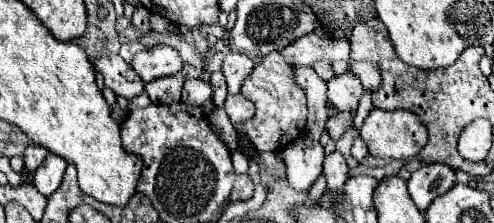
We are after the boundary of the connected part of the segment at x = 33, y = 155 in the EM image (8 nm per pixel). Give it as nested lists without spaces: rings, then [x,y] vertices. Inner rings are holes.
[[[35,144],[27,146],[25,148],[25,168],[29,172],[35,172],[37,166],[45,160],[45,156],[47,156],[47,150],[43,146],[35,146]]]

